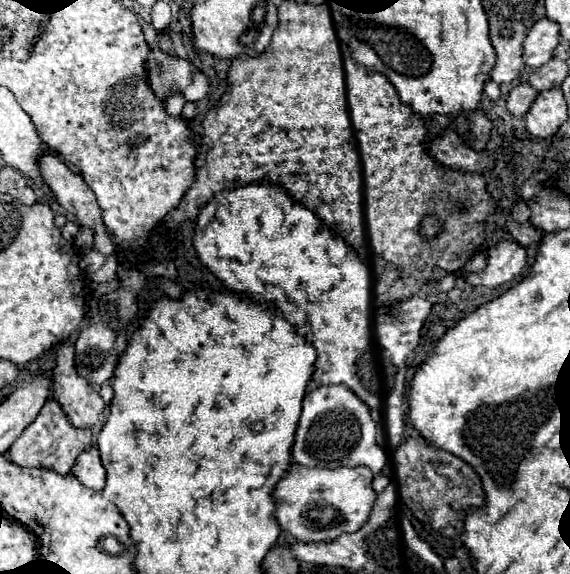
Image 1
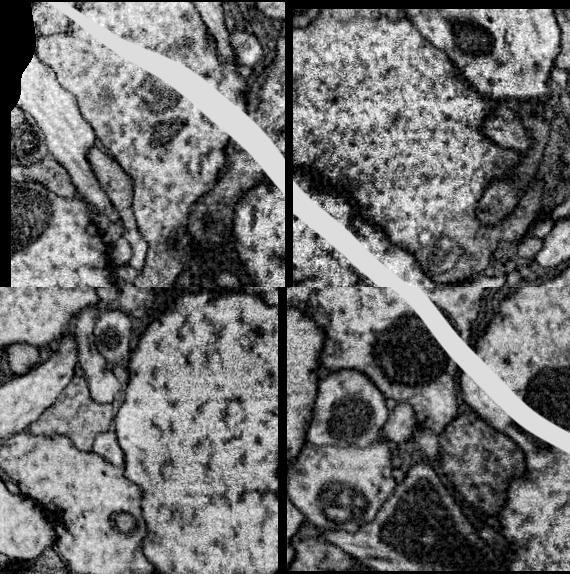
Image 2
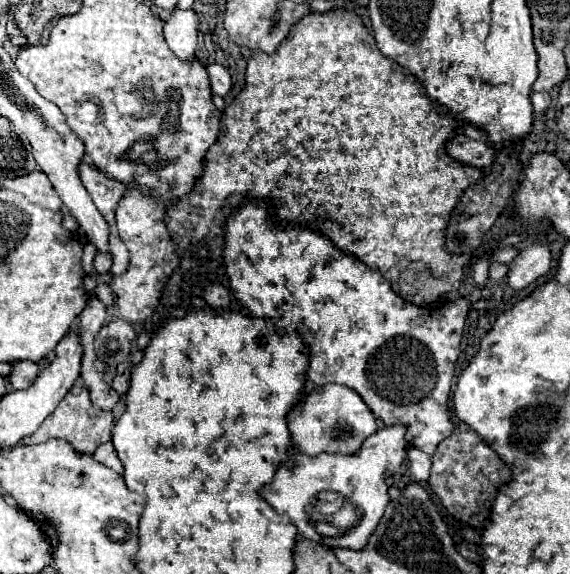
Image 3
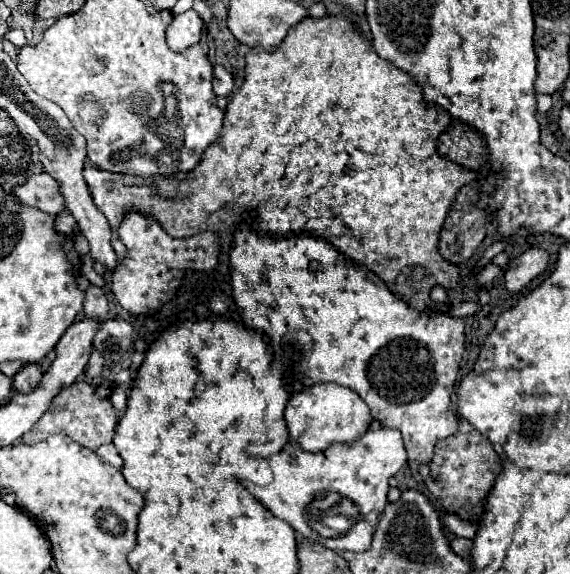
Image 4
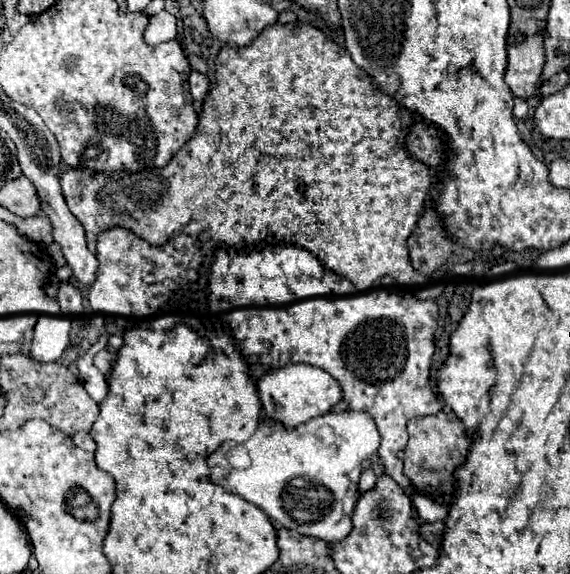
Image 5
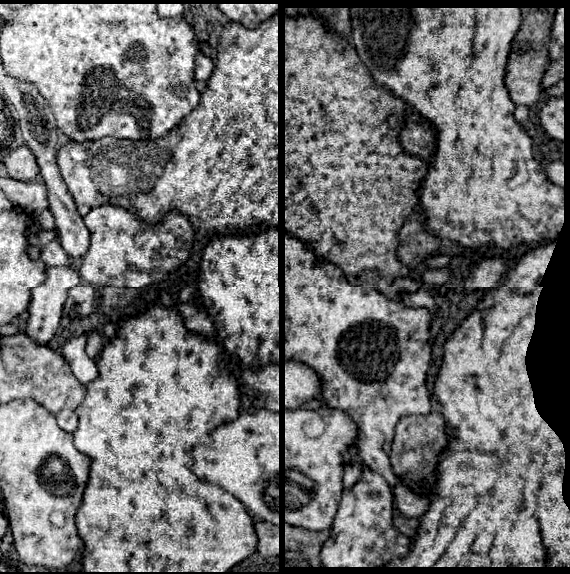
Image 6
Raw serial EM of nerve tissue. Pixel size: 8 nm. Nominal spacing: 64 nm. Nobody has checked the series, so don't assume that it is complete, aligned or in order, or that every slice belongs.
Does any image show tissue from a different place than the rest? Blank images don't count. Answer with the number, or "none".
none

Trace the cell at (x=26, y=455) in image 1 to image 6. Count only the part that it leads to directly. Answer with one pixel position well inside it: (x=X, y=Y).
(x=25, y=370)

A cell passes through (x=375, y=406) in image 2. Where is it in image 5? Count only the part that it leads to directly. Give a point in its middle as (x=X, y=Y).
(x=294, y=396)

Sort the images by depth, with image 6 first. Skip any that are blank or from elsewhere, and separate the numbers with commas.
6, 5, 4, 3, 2, 1

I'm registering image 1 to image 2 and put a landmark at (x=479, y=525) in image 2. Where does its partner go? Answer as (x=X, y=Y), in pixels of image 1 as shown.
(x=432, y=546)

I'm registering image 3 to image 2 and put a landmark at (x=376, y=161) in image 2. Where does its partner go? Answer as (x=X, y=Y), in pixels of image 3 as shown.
(x=348, y=183)

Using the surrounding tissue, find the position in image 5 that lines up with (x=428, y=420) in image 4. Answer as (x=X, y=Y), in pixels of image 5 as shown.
(x=403, y=400)

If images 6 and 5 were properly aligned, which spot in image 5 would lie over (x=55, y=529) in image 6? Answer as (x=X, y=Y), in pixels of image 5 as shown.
(x=80, y=552)

